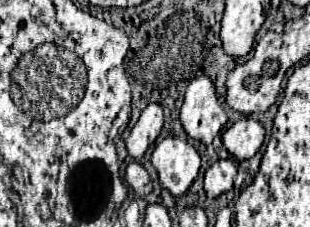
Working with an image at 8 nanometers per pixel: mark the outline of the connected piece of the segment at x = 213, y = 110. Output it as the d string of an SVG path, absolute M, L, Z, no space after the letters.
M207 76L189 82L179 120L189 138L209 146L227 124L227 114L217 100L215 86Z

